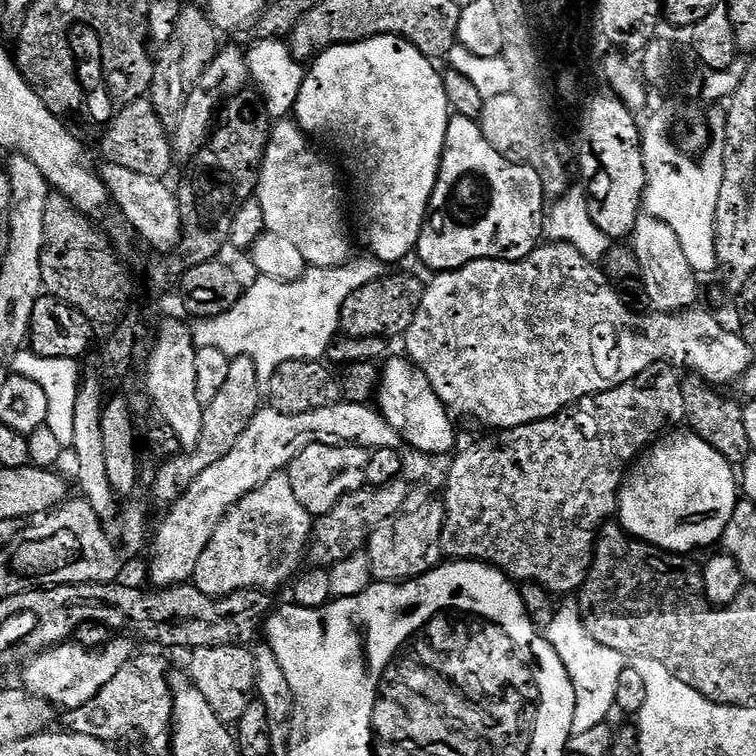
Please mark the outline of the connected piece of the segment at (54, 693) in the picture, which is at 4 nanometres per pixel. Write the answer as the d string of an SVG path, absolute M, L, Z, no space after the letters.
M124 638L114 639L95 649L79 646L75 642L65 642L53 648L44 649L22 666L25 666L22 670L23 689L33 699L46 700L66 708L65 710L82 707L95 698L100 689L110 682L123 664L132 657L132 650L128 644L130 642Z

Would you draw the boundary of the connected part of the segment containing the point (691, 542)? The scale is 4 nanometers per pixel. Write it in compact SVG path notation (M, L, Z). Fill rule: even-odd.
M683 431L665 433L637 457L623 479L616 499L621 529L629 537L643 540L669 554L690 552L714 543L723 534L724 527L729 527L738 503L738 476L735 471L732 473L733 465L719 456L706 441L698 438L695 432Z

